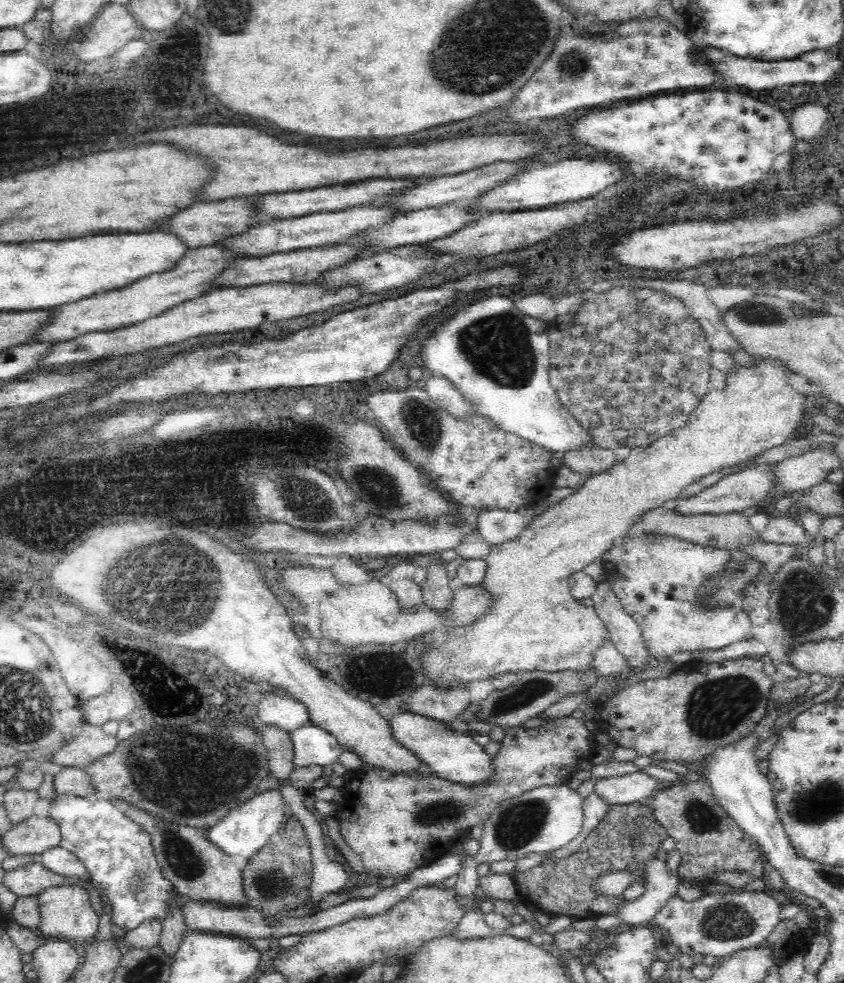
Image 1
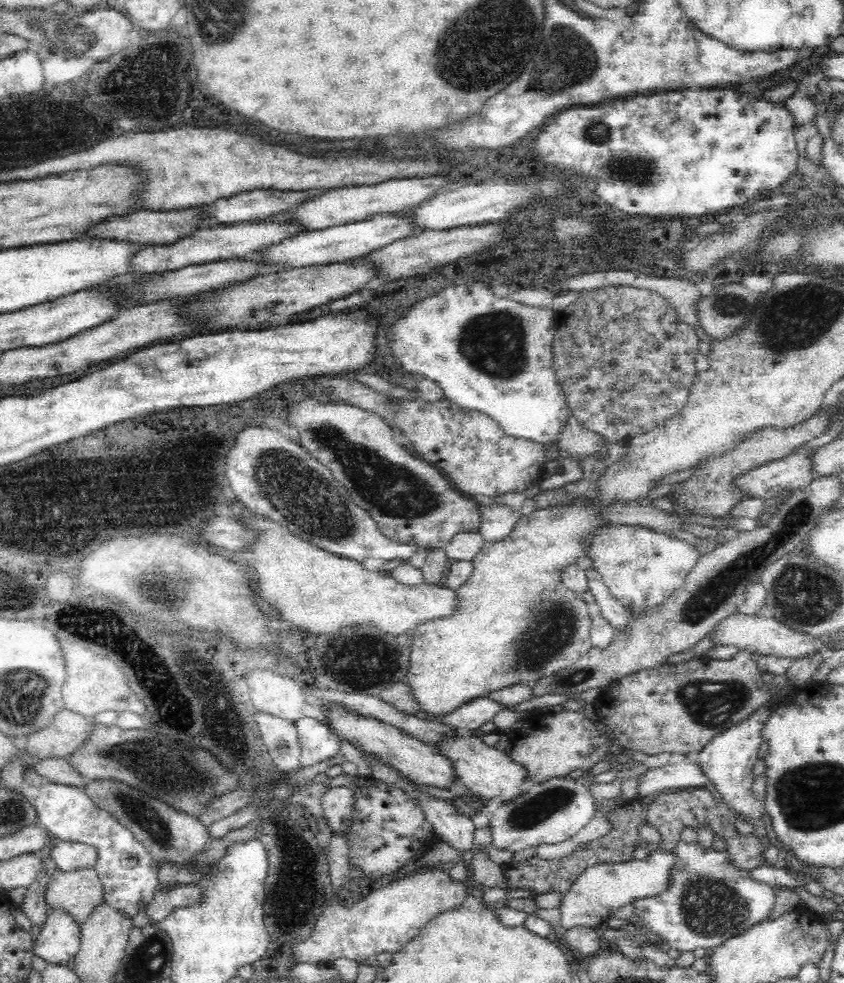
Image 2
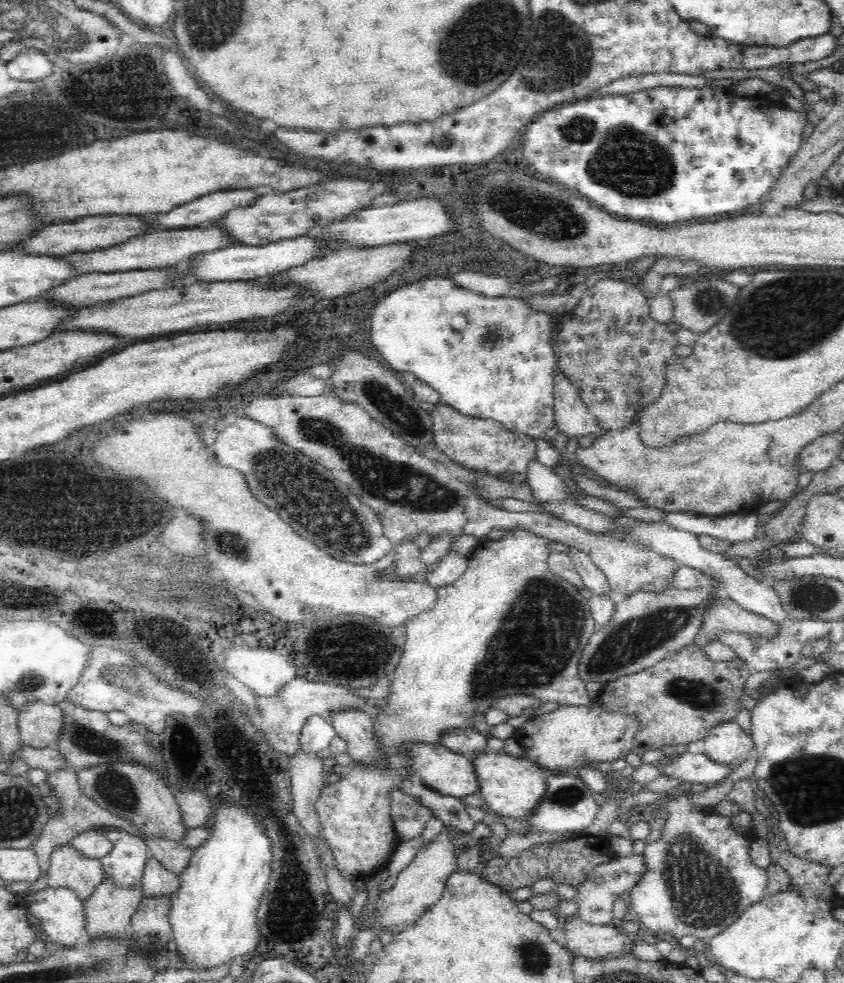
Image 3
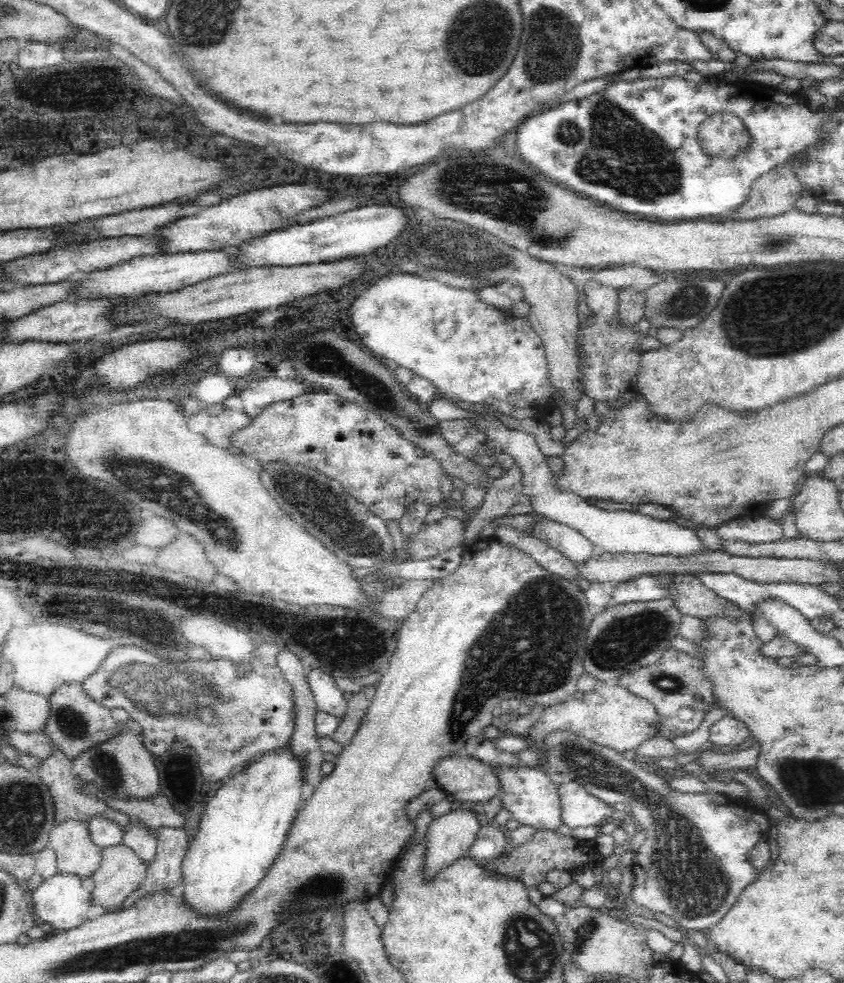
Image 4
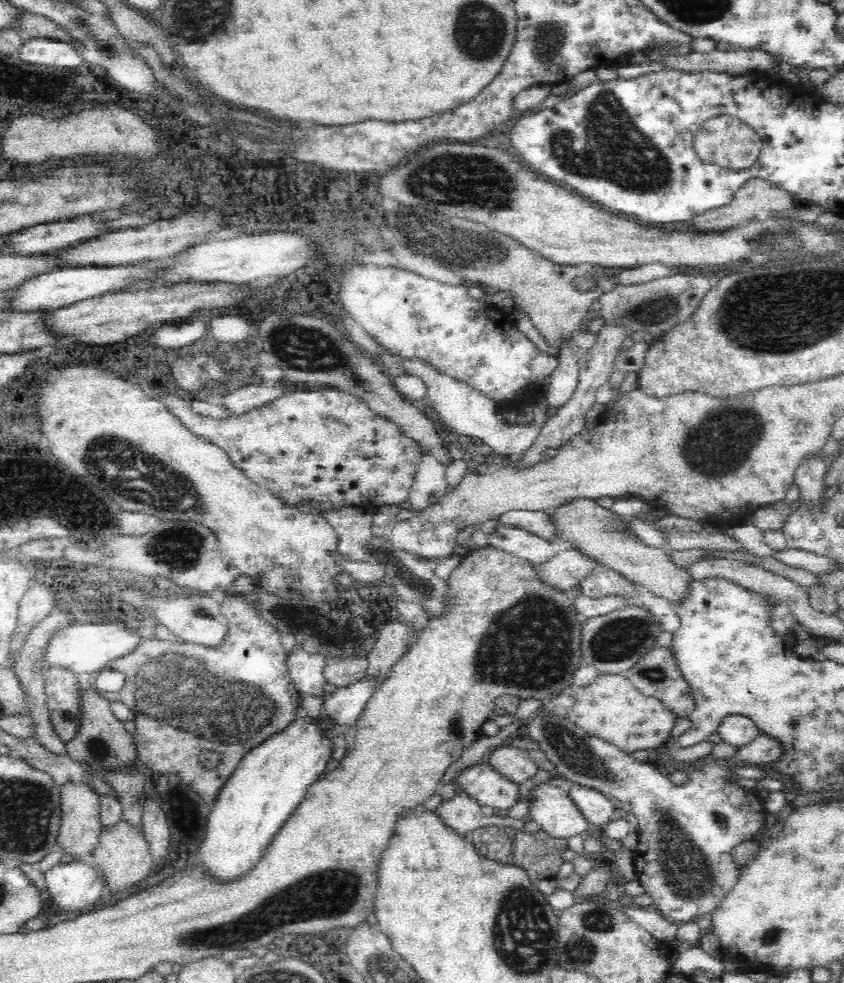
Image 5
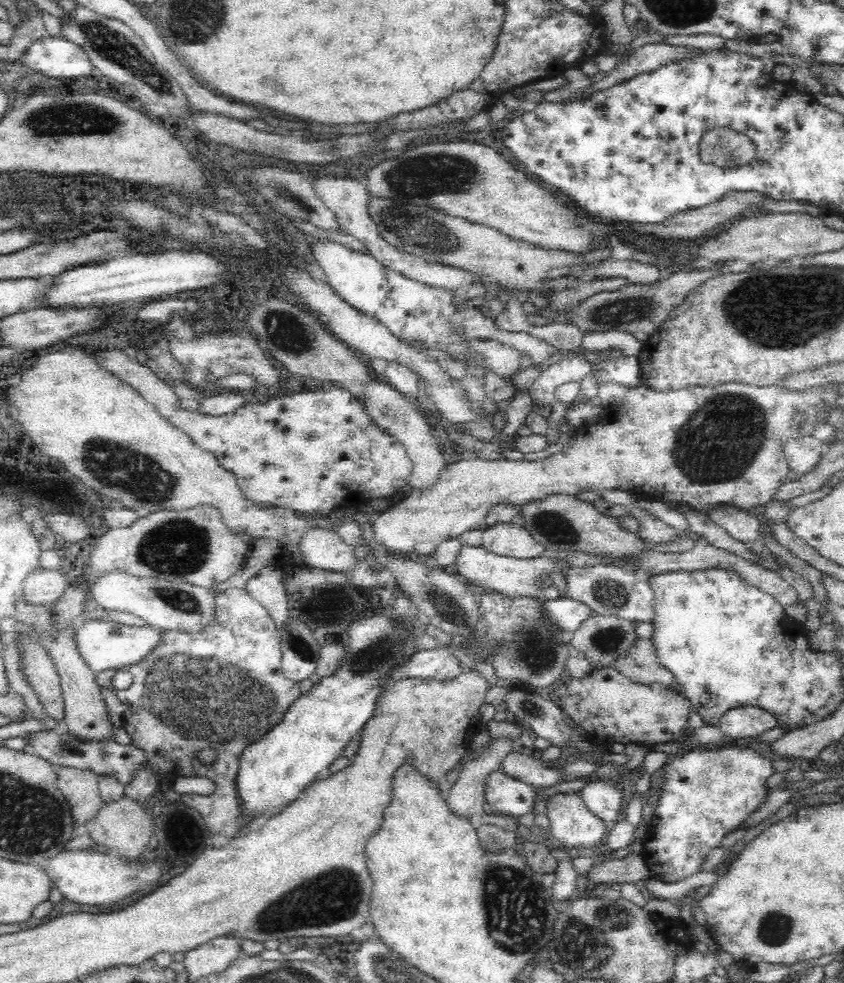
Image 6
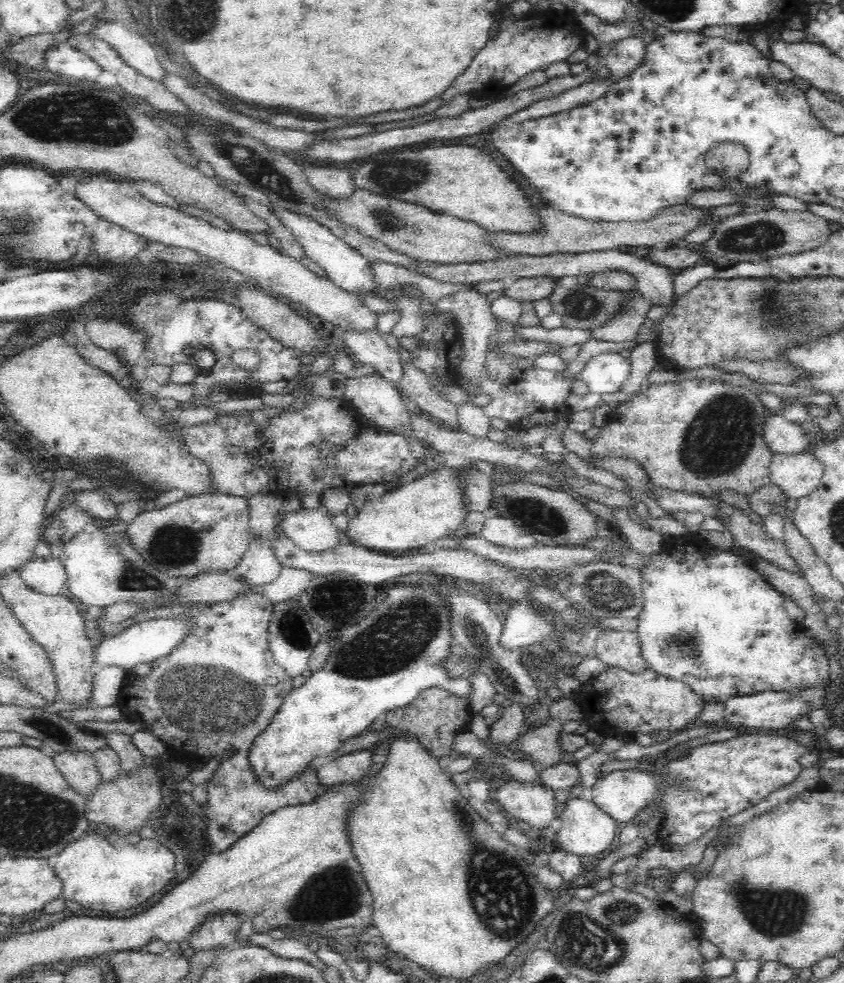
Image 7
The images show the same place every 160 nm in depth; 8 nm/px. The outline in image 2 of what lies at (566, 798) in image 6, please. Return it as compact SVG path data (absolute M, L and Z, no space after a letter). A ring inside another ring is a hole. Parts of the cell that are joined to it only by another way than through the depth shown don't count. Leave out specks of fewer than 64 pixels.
M457 732L452 739L442 740L435 746L452 760L456 777L458 777L456 782L464 785L477 797L483 800L500 798L500 802L507 803L524 794L528 781L528 768L512 759L510 754L505 754L495 747L486 746L481 738L473 738L465 733Z

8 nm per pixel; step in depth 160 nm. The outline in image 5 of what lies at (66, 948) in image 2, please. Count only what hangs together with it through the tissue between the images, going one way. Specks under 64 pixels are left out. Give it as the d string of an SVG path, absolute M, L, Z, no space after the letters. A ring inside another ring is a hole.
M89 859L58 863L44 876L58 912L84 908L106 894L106 877Z

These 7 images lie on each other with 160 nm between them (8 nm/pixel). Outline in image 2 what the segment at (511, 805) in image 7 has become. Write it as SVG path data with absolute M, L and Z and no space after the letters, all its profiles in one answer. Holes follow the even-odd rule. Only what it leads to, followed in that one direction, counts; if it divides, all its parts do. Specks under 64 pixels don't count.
M332 706L332 708L324 708L323 710L330 717L330 726L340 740L346 740L356 748L362 747L364 751L376 753L376 757L394 765L412 782L418 782L422 786L440 788L440 790L448 790L457 783L458 777L456 777L452 760L448 759L448 756L444 755L444 752L435 745L411 738L391 724L369 718L360 718L340 707Z

